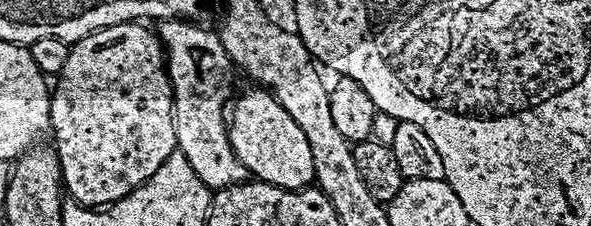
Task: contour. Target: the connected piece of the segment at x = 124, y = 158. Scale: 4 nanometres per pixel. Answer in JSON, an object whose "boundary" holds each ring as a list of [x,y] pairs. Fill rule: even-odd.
{"boundary":[[[143,22],[118,24],[91,32],[85,38],[74,41],[69,50],[69,58],[65,58],[65,66],[60,70],[57,79],[54,81],[53,91],[51,92],[51,126],[49,132],[50,135],[55,135],[53,147],[55,153],[59,155],[59,169],[63,175],[63,187],[66,195],[82,207],[98,209],[100,206],[115,204],[121,198],[129,195],[134,188],[147,181],[157,170],[157,166],[161,166],[161,162],[165,162],[165,158],[169,158],[169,154],[176,151],[175,127],[173,126],[175,97],[171,94],[171,77],[167,75],[165,49],[158,35],[152,29],[150,32],[146,26],[148,27]]]}

